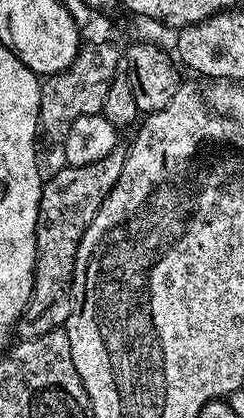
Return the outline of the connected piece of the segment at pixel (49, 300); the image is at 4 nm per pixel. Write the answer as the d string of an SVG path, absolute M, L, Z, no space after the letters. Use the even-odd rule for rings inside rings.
M119 146L112 154L104 154L100 162L75 168L62 166L51 180L49 177L43 183L36 226L34 285L16 329L21 339L40 338L40 334L48 334L65 325L74 305L74 267L84 230L88 230L92 218L96 218L112 186L116 186L125 161L126 148Z

